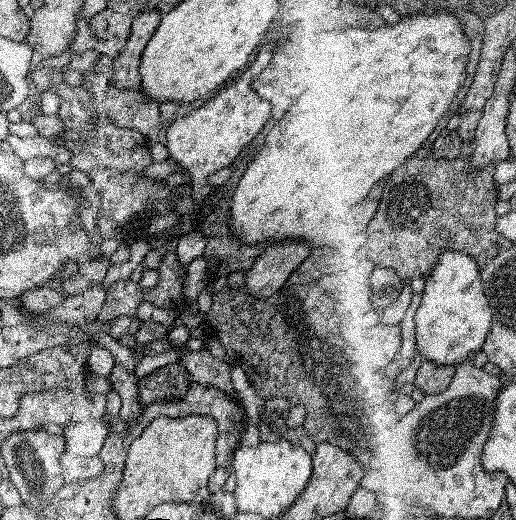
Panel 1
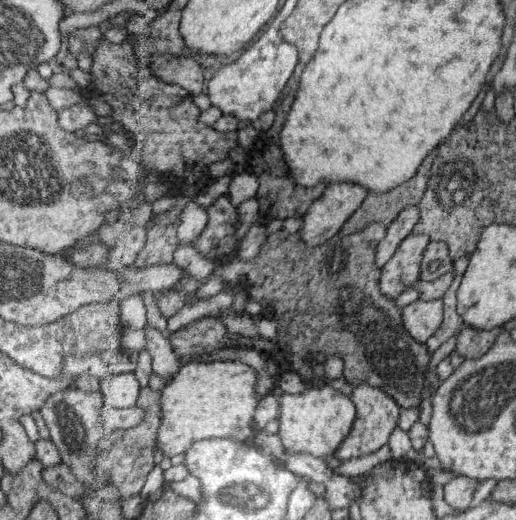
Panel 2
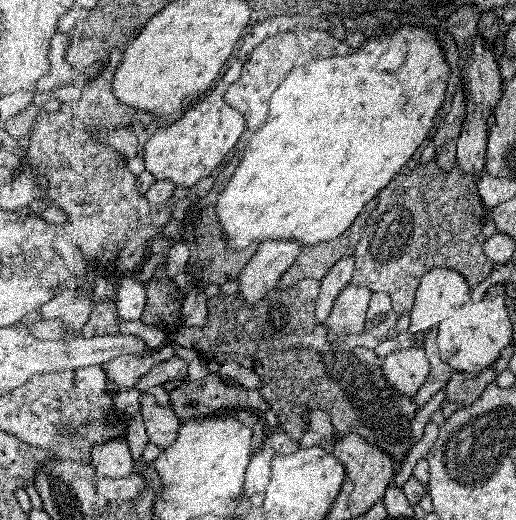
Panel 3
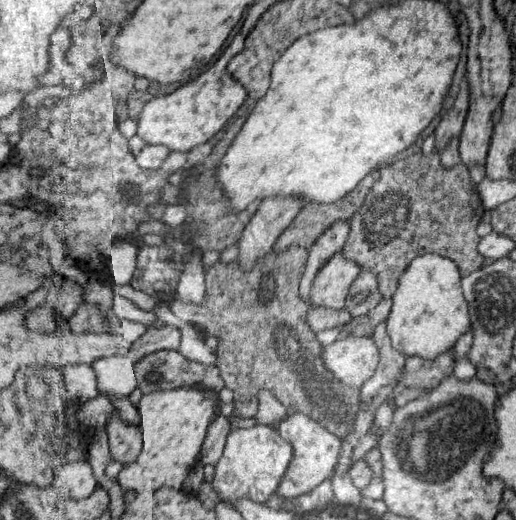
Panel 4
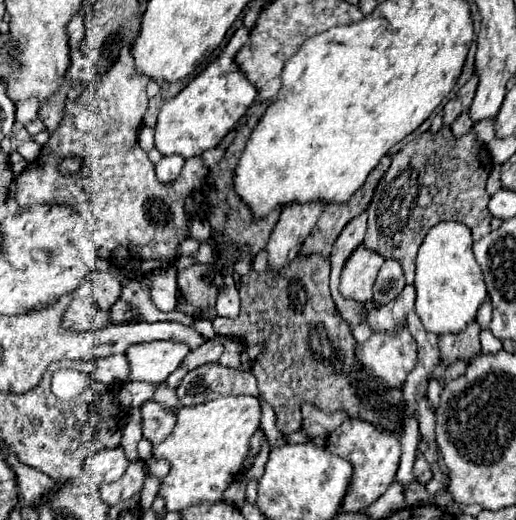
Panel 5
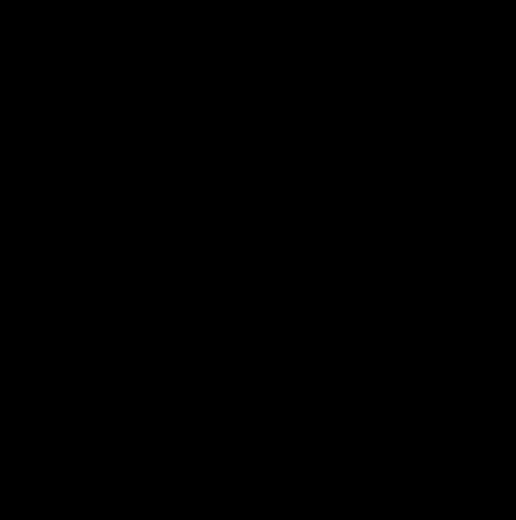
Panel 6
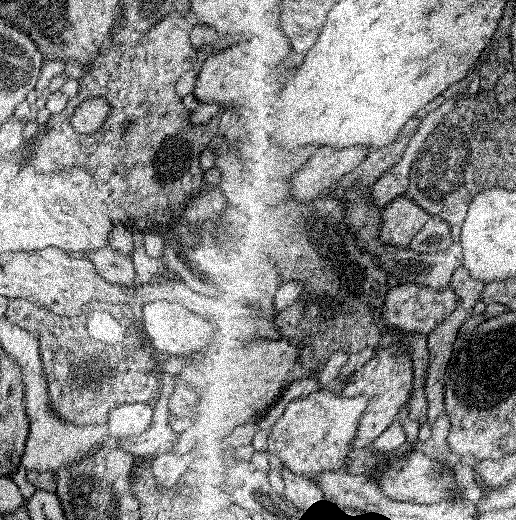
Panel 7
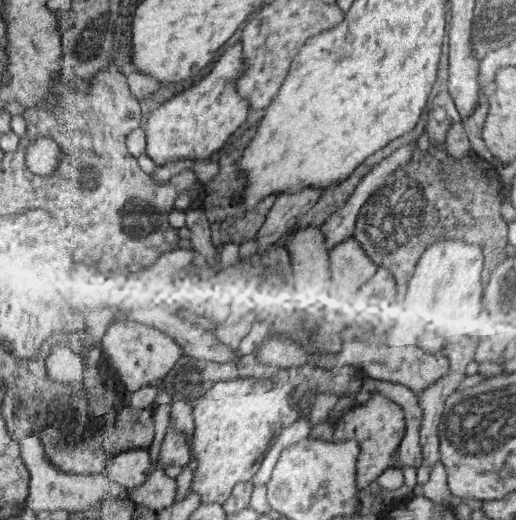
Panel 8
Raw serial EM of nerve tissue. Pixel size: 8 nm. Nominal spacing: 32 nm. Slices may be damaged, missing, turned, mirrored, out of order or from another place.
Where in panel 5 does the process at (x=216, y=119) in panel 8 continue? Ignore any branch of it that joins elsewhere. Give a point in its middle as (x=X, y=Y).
(x=209, y=105)

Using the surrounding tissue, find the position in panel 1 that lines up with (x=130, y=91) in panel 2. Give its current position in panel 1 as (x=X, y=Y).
(x=91, y=137)

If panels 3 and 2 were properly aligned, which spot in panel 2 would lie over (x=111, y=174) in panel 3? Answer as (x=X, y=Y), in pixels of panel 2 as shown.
(x=178, y=105)

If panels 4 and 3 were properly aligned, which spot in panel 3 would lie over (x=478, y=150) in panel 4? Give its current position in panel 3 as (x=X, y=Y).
(x=475, y=153)

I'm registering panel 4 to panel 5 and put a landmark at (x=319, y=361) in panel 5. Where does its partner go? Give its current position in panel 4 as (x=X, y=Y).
(x=279, y=355)

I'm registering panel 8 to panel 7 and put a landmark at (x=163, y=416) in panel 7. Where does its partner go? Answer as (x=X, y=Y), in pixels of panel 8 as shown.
(x=158, y=461)

